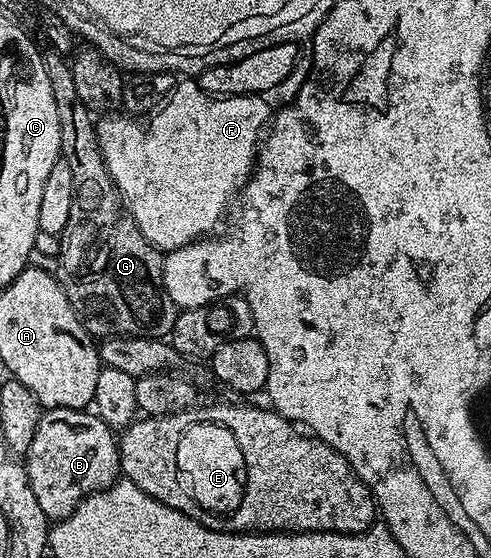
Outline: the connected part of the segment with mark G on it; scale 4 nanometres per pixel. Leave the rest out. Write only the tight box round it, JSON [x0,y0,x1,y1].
[44,50,179,339]

